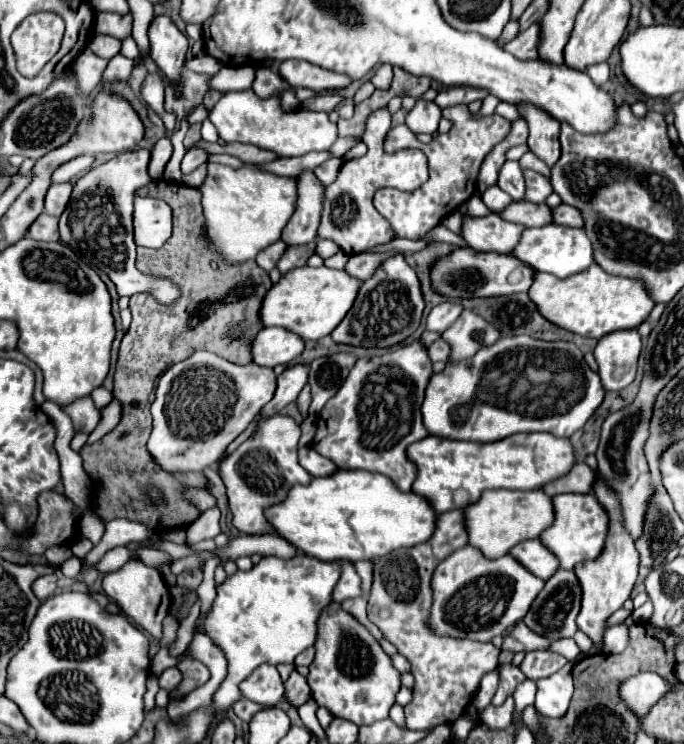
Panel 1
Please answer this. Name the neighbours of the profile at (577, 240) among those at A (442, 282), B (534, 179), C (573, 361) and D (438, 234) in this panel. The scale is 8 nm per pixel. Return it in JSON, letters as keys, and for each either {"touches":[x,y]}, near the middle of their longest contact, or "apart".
{"A":{"touches":[524,262]},"B":"apart","C":"apart","D":"apart"}

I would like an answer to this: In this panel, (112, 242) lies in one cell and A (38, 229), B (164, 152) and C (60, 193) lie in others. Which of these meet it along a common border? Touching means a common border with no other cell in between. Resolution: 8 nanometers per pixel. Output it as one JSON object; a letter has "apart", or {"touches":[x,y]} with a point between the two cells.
{"A":{"touches":[58,230]},"B":{"touches":[148,165]},"C":{"touches":[68,200]}}

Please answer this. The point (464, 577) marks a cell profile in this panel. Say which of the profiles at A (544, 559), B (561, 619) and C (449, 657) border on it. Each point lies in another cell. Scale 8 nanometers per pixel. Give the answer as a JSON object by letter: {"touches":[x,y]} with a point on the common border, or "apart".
{"A":{"touches":[526,568]},"B":{"touches":[533,600]},"C":{"touches":[432,604]}}

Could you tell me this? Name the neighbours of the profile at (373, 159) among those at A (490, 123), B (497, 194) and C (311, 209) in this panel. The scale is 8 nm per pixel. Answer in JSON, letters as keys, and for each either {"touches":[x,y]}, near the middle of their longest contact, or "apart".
{"A":{"touches":[395,188]},"B":"apart","C":{"touches":[321,211]}}

